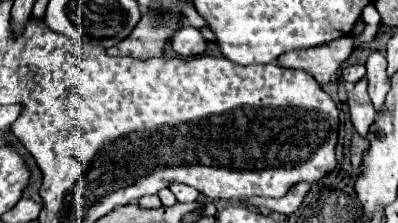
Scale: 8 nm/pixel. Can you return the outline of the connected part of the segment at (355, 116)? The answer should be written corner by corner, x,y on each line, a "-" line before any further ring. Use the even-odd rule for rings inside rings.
366,78
356,82
354,88
348,92
348,108
350,108
352,126
362,138
366,138
370,124
376,120
376,108
370,102
370,96
366,90

